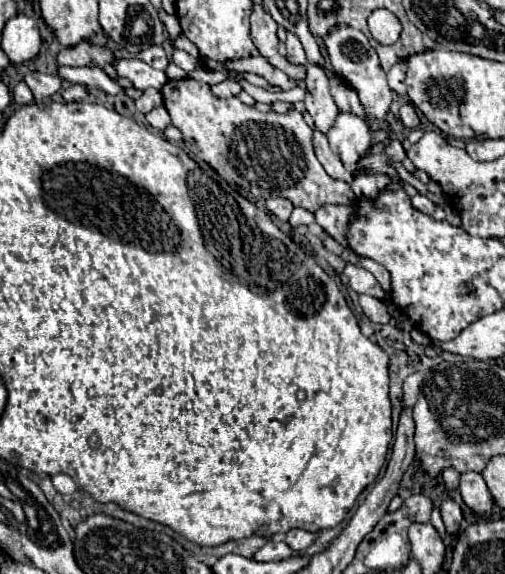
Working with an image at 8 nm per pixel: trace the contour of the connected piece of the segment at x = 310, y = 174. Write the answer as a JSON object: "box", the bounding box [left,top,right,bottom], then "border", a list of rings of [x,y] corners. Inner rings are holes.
{"box":[162,79,356,213],"border":[[[180,79],[180,81],[168,81],[162,87],[162,97],[164,97],[164,107],[168,109],[172,117],[172,125],[180,129],[184,137],[186,149],[198,157],[200,161],[206,161],[224,181],[230,185],[238,187],[250,201],[256,199],[272,199],[272,197],[284,197],[290,199],[294,207],[308,209],[310,213],[318,211],[322,205],[356,205],[356,195],[352,193],[350,185],[344,181],[332,179],[320,161],[314,155],[312,147],[312,135],[314,131],[306,125],[302,113],[290,111],[286,115],[274,113],[274,111],[258,111],[254,107],[244,105],[238,97],[230,99],[218,99],[212,95],[210,85],[200,83],[196,79]]]}

